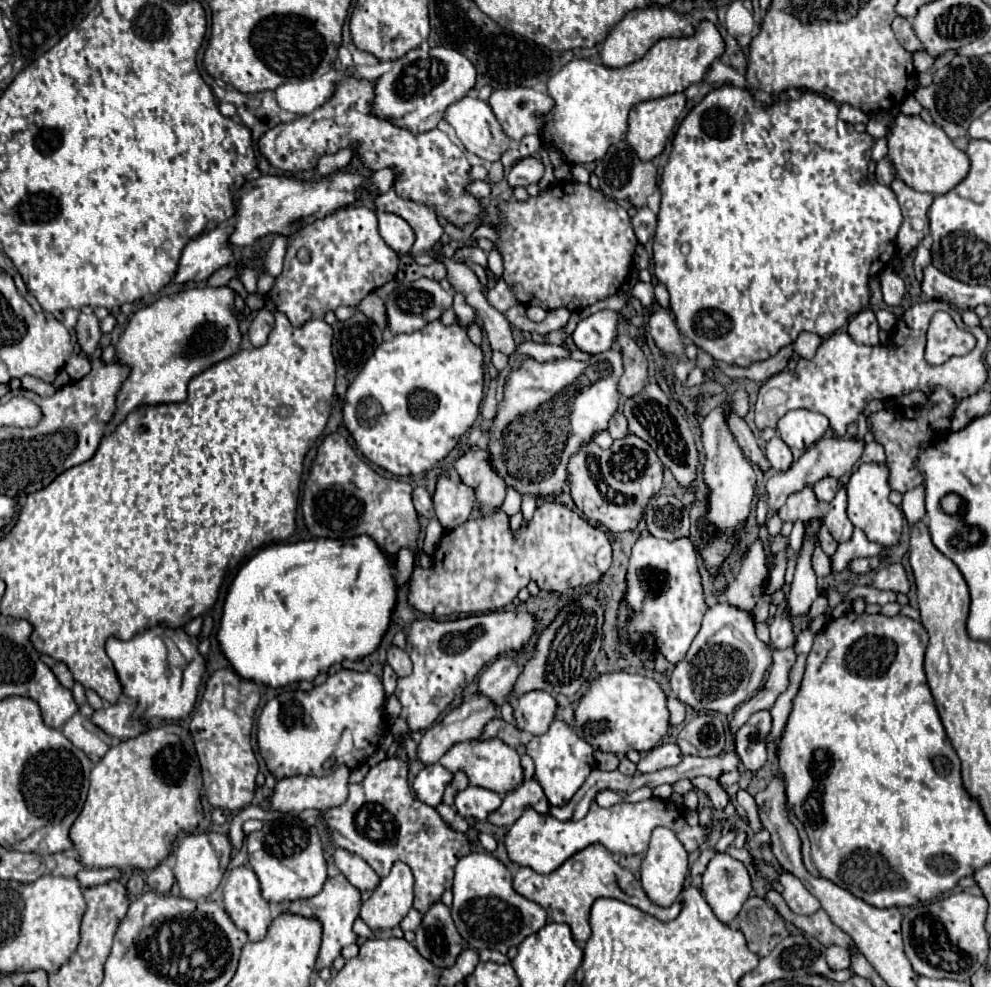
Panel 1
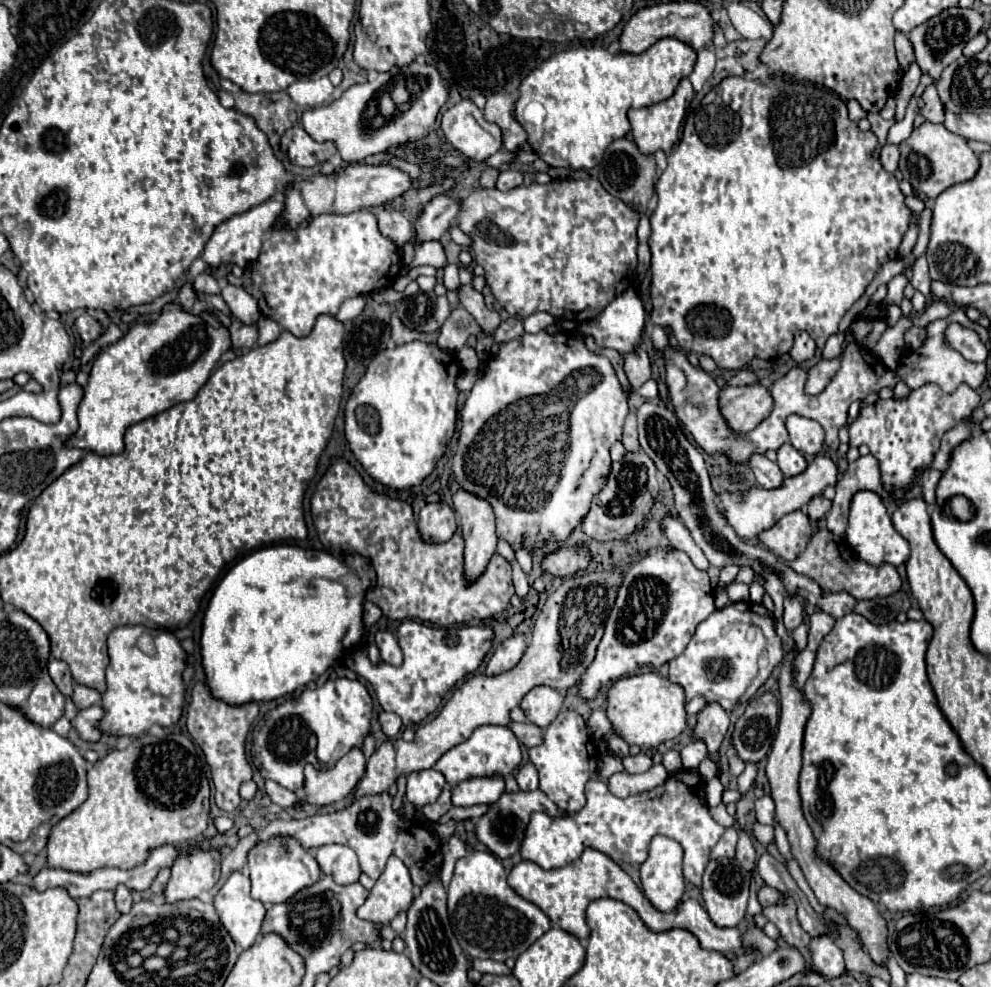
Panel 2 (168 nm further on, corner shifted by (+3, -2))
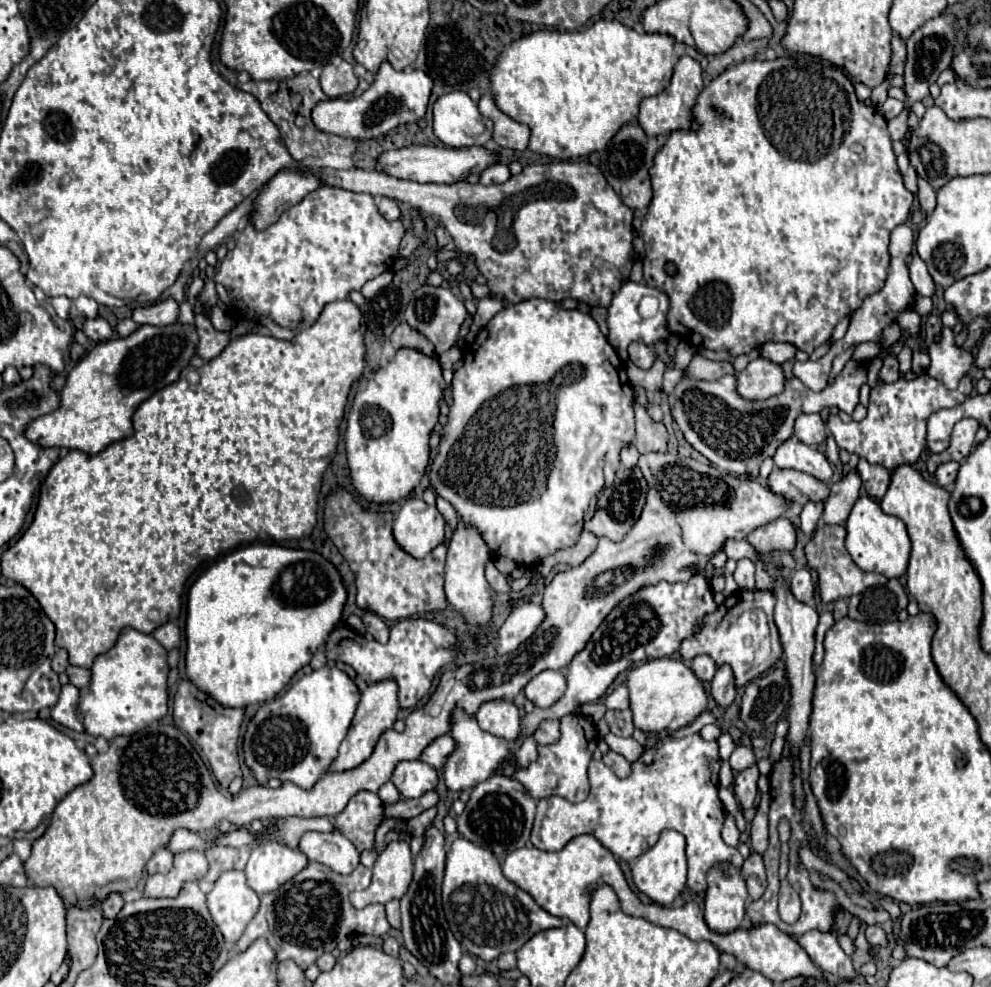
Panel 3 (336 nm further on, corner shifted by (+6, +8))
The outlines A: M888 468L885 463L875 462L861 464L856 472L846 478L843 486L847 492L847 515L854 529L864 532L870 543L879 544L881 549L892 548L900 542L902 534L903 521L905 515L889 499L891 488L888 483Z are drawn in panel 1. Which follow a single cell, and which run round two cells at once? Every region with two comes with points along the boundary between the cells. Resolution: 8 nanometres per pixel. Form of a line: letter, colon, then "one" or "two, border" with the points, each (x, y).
A: one

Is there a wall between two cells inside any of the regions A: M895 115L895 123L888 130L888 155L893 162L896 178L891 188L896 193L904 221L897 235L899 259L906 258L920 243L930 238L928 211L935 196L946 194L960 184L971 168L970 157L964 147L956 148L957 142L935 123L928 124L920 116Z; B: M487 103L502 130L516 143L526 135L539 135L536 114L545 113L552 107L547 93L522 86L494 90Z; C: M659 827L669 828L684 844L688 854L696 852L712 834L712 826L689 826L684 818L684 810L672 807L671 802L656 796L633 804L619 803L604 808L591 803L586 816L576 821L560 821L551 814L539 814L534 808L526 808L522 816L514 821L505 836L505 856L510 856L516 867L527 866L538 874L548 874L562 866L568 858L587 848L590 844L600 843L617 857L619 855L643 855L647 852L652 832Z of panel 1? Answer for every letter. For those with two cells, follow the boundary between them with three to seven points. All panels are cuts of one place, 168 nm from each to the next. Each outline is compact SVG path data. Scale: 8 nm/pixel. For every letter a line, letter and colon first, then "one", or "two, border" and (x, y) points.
A: two, border (896, 178), (901, 178), (911, 187), (919, 191), (927, 191), (934, 196)
B: one
C: one

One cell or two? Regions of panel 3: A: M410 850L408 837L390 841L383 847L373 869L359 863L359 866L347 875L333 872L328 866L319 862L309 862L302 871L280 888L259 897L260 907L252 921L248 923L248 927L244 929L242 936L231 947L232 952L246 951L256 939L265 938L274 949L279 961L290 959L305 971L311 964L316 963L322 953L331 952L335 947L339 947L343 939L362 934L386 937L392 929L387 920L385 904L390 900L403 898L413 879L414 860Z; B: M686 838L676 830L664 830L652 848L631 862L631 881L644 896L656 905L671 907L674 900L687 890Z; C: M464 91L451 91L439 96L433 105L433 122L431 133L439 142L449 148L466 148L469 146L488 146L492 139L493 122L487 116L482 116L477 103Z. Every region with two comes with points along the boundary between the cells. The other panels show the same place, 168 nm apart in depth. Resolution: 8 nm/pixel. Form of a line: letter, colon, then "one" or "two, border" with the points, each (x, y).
A: two, border (372, 869), (369, 884), (354, 890), (349, 899), (357, 908), (374, 902), (384, 905)
B: one
C: one

